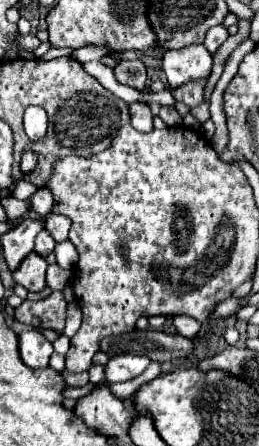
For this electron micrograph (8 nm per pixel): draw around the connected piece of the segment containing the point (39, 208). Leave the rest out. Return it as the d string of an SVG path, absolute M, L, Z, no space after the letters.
M38 189L38 191L32 195L30 203L32 203L32 209L34 209L34 213L36 213L38 217L46 217L46 215L50 213L50 209L52 209L50 191L48 191L48 189Z

